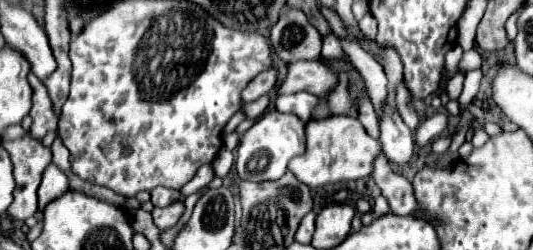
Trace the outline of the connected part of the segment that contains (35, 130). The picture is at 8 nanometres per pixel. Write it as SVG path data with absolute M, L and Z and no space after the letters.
M30 72L27 79L33 88L33 108L29 112L33 118L31 136L35 140L43 140L47 136L47 132L57 132L59 114L53 110L53 102L49 102L49 94L47 94L45 86L39 82L39 78L35 78Z

